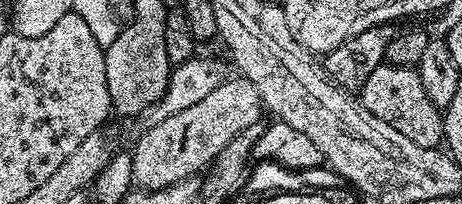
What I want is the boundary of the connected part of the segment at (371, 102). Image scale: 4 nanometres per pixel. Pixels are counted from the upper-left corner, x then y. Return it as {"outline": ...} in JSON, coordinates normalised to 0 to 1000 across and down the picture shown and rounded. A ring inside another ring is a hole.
{"outline":[[[829,304],[801,377],[792,377],[788,422],[775,451],[775,480],[810,574],[835,593],[835,613],[853,613],[861,652],[887,672],[887,691],[920,711],[944,711],[961,672],[961,593],[955,529],[922,475],[922,436],[913,426],[913,377],[898,328],[855,328]]]}

